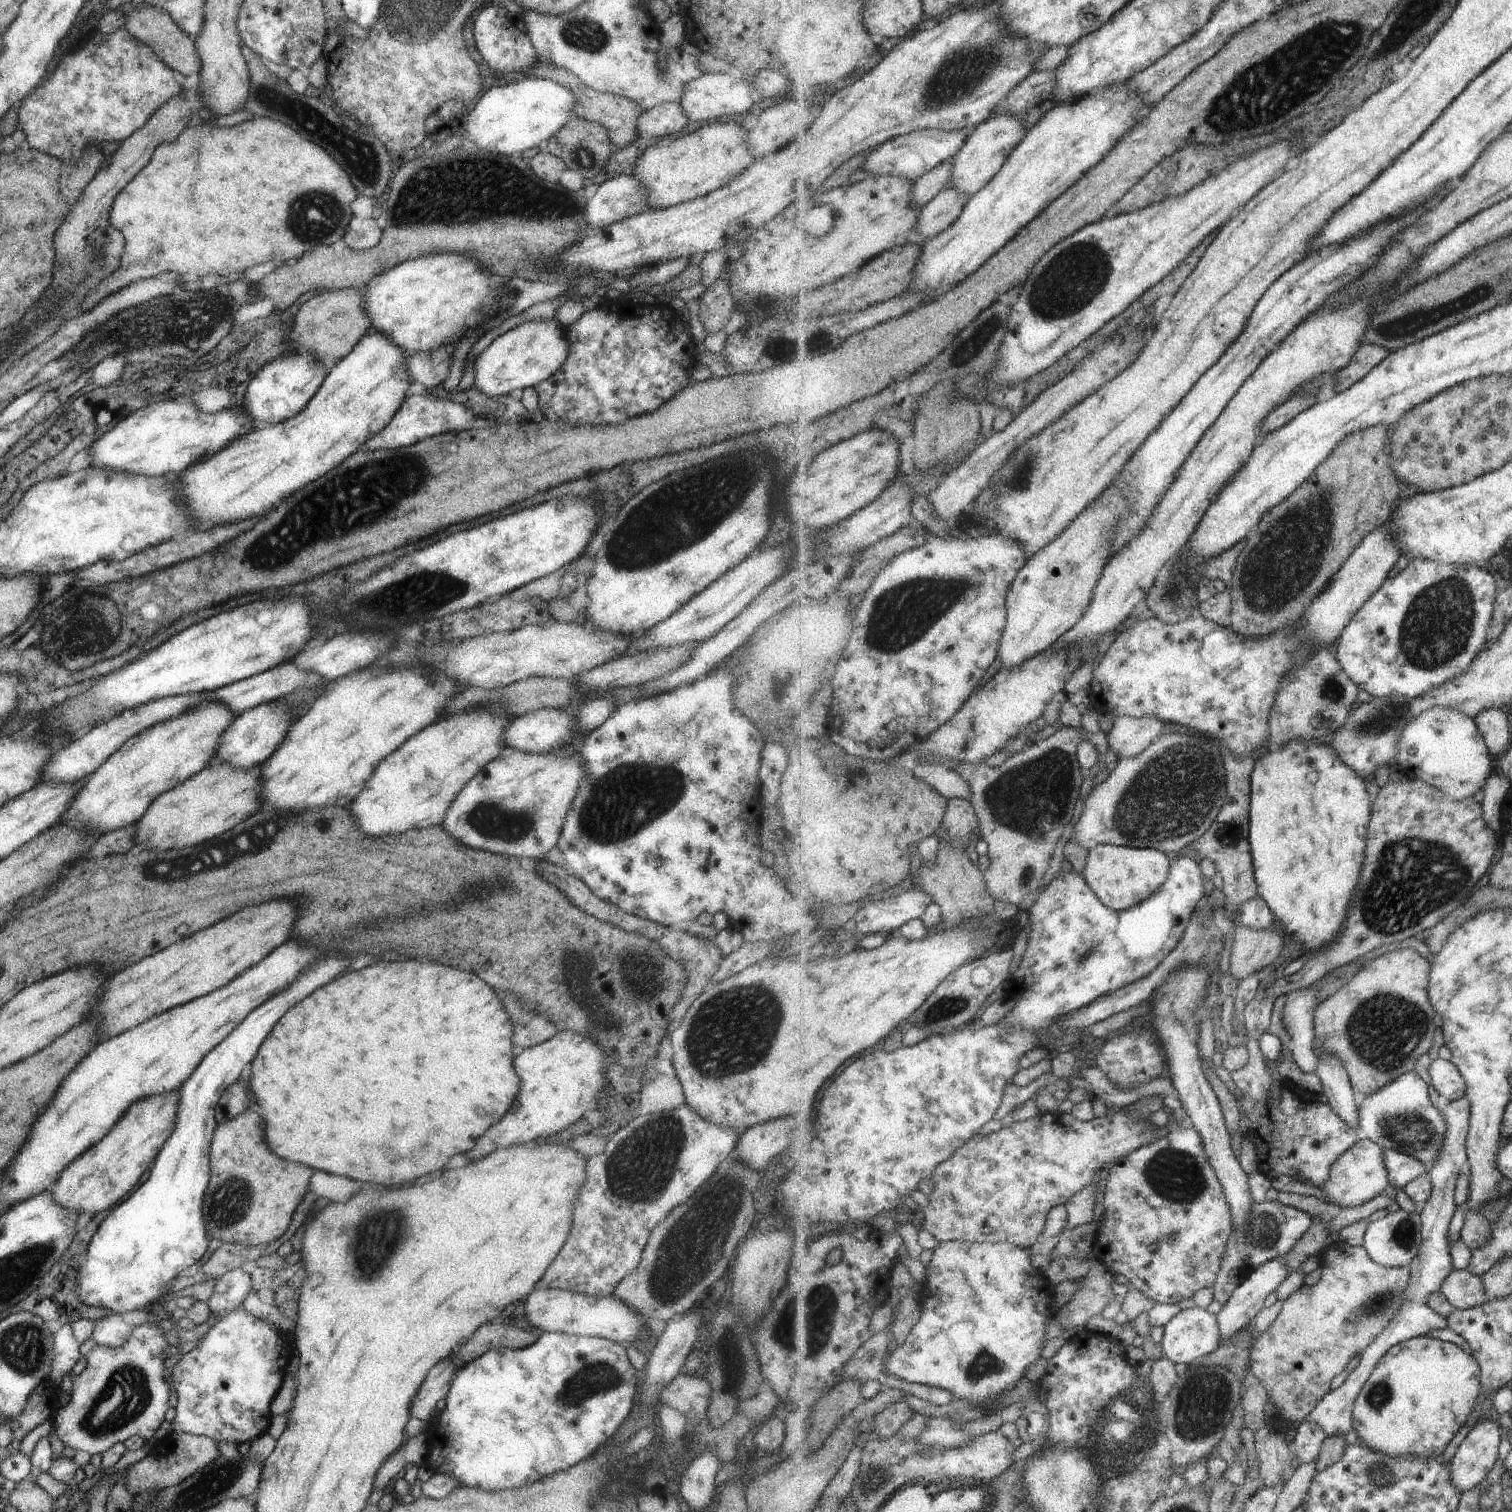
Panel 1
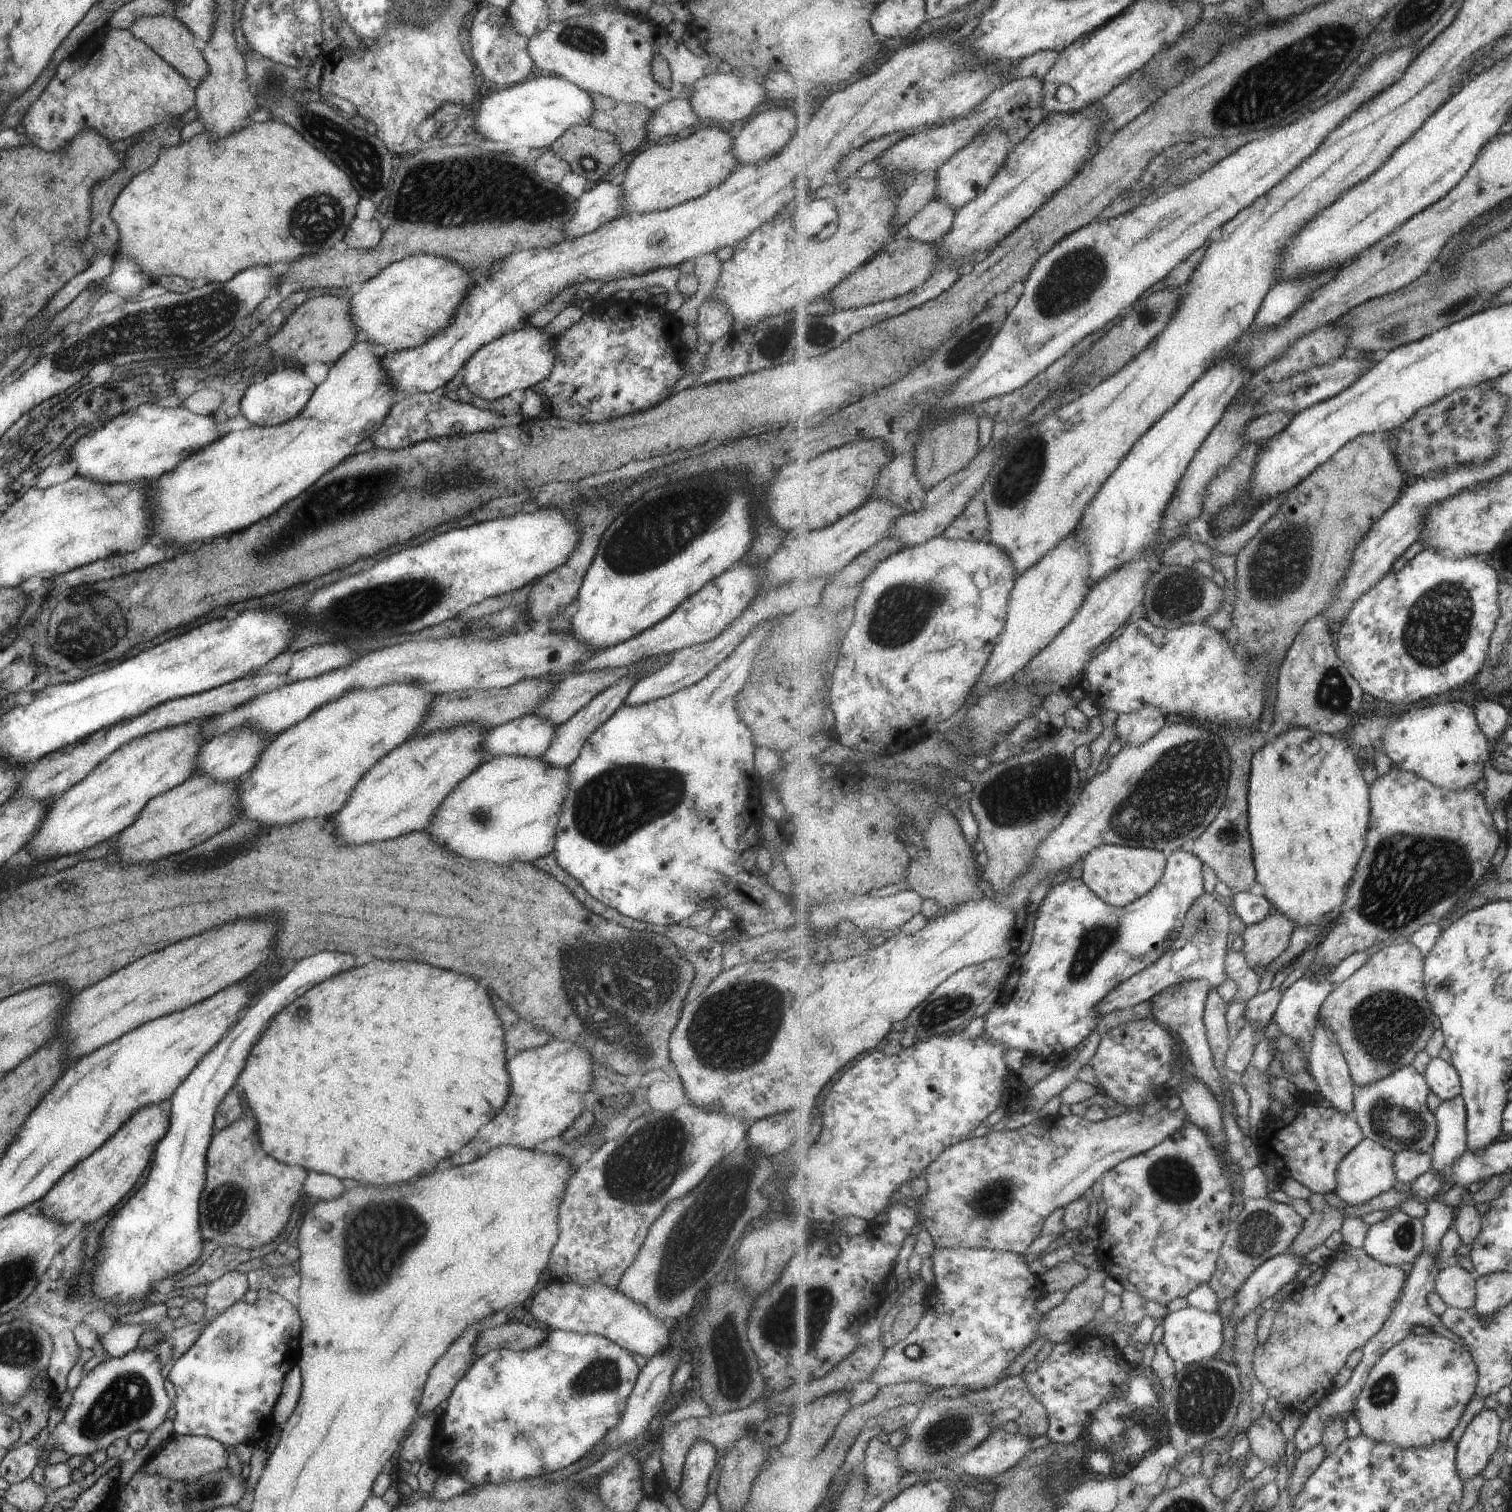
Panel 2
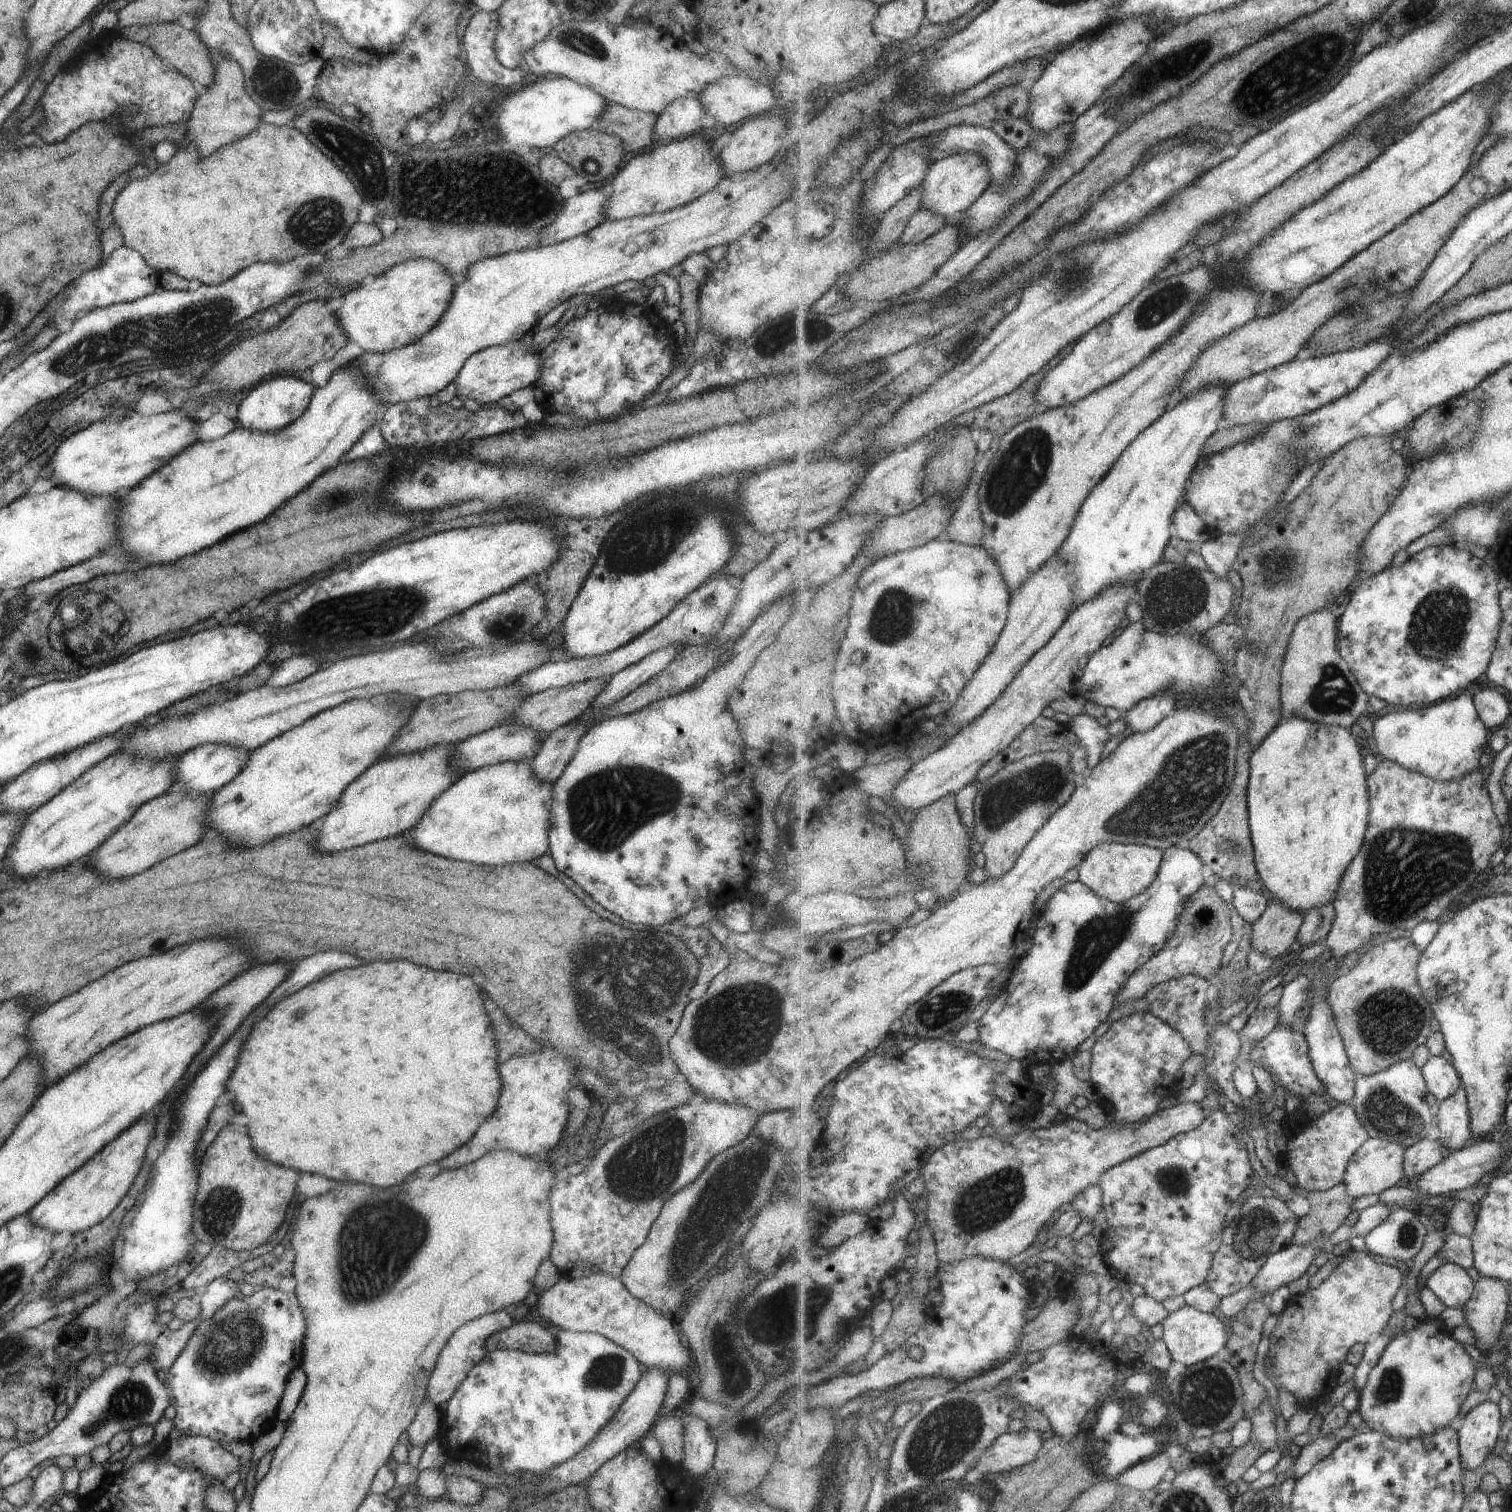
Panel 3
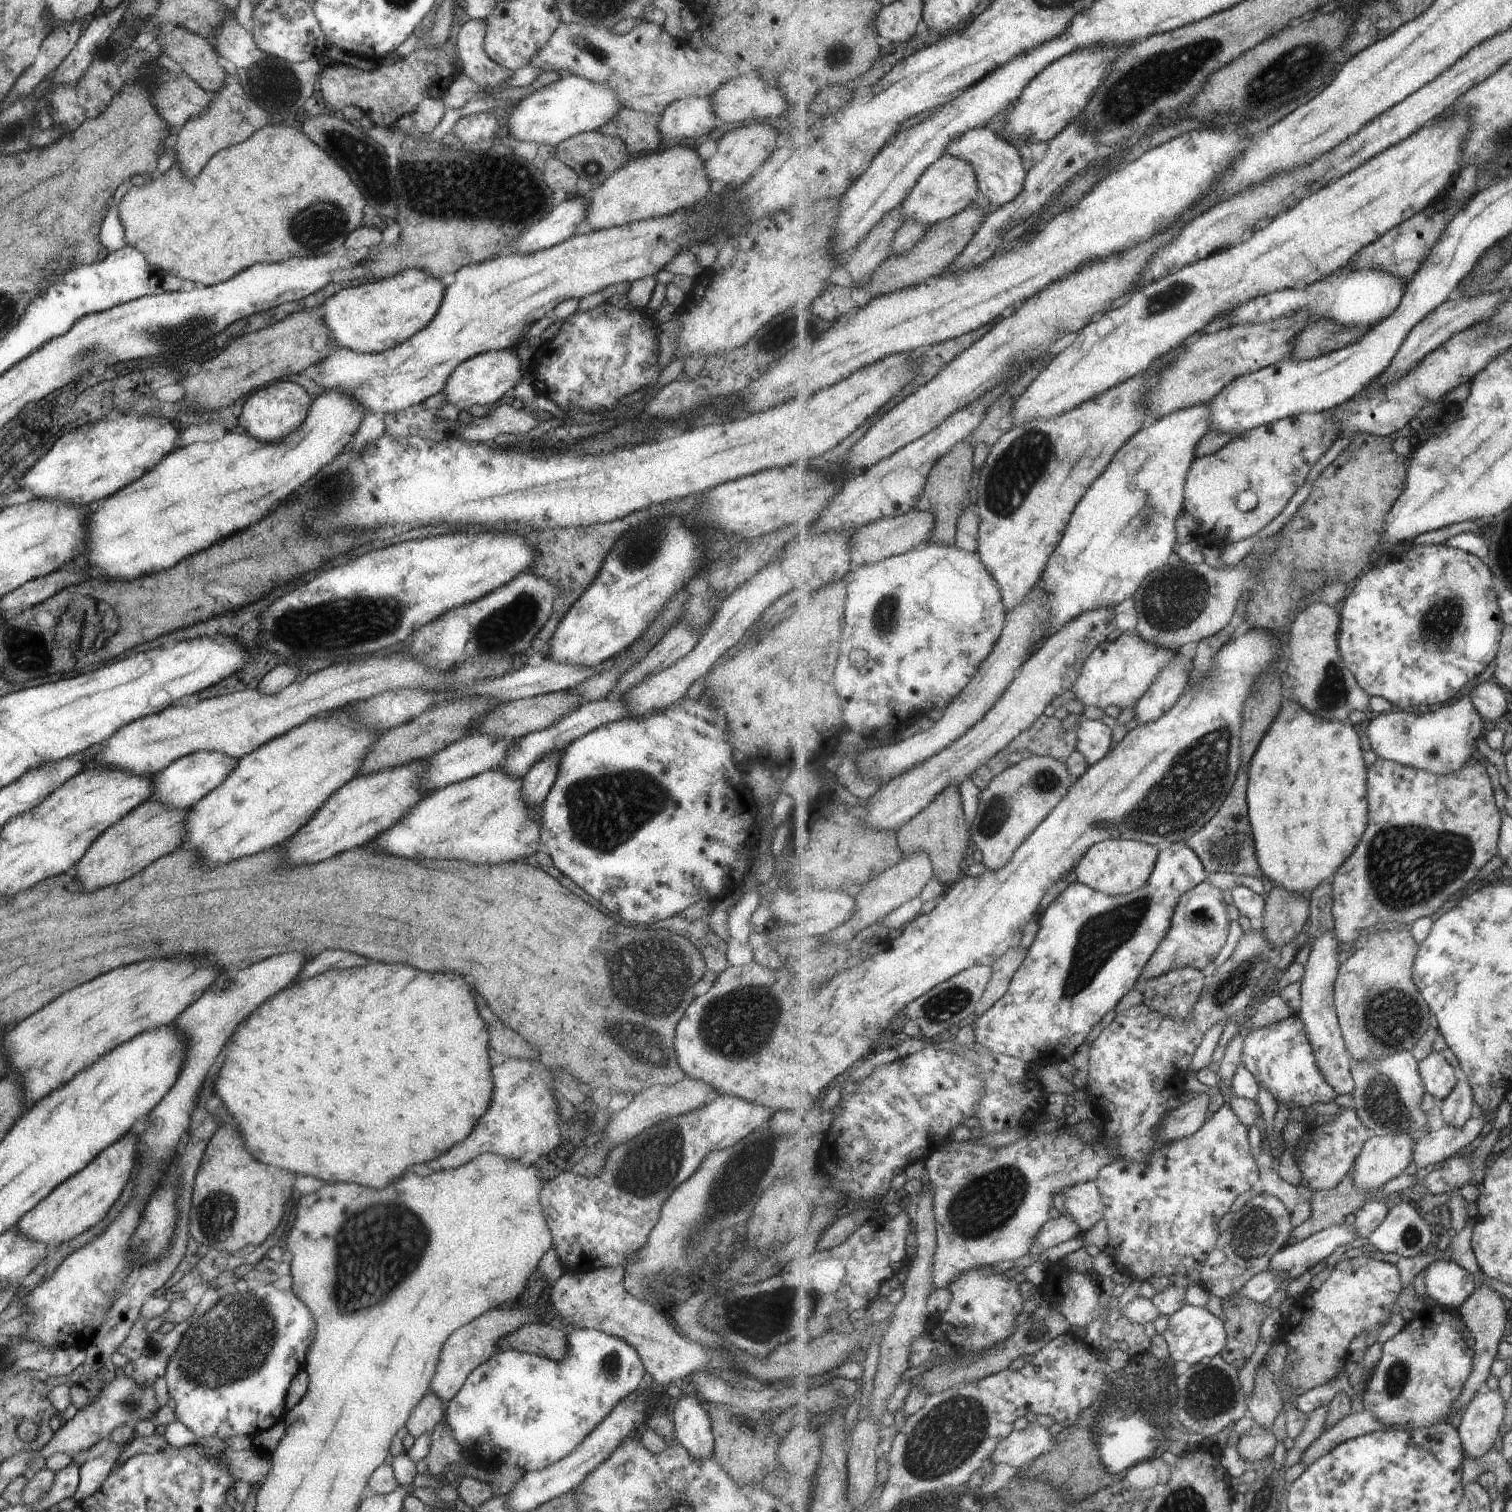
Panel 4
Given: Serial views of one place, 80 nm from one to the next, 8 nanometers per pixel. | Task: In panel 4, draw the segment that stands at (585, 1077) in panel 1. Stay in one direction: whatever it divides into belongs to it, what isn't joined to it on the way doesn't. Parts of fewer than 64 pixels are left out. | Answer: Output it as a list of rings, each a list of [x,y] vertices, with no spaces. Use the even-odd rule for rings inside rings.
[[[509,1058],[503,1064],[490,1068],[490,1073],[493,1081],[491,1106],[478,1118],[473,1130],[461,1142],[451,1146],[451,1150],[441,1154],[437,1160],[427,1162],[427,1168],[457,1168],[483,1152],[516,1161],[526,1152],[535,1152],[541,1158],[559,1144],[559,1108],[551,1094],[551,1086],[557,1086],[557,1082],[551,1080],[551,1069],[539,1064],[537,1060]]]

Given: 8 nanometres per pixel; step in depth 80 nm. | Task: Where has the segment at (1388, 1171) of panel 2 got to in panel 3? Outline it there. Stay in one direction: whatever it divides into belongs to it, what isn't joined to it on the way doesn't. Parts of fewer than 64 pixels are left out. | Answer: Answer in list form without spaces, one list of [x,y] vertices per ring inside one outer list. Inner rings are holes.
[[[1369,1137],[1361,1148],[1349,1159],[1343,1185],[1351,1198],[1371,1196],[1384,1193],[1391,1187],[1397,1187],[1397,1182],[1404,1177],[1404,1160],[1407,1148],[1396,1142],[1387,1142],[1380,1138]]]

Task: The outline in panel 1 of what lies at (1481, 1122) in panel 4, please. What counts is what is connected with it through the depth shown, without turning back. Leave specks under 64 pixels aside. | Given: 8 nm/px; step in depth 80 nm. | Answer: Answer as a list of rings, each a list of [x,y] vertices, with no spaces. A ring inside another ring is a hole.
[[[1384,1149],[1386,1167],[1390,1174],[1390,1184],[1397,1190],[1404,1189],[1411,1181],[1427,1175],[1429,1167],[1423,1161],[1404,1151]]]

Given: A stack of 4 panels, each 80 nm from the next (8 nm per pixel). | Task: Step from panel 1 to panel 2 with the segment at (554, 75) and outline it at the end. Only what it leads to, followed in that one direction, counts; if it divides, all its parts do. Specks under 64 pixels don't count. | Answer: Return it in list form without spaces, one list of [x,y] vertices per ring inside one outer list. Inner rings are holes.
[[[597,93],[590,94],[593,110],[587,124],[597,130],[610,132],[622,153],[635,150],[641,141],[649,139],[644,122],[652,111],[643,105],[615,101]]]

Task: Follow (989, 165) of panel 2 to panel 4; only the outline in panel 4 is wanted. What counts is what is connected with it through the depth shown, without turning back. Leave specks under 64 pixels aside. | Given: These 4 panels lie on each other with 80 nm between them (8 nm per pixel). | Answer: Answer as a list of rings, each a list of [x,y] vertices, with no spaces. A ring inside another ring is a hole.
[[[945,154],[926,170],[901,207],[904,208],[906,220],[915,219],[931,226],[943,222],[945,219],[953,218],[981,199],[978,174],[974,166],[962,158]]]

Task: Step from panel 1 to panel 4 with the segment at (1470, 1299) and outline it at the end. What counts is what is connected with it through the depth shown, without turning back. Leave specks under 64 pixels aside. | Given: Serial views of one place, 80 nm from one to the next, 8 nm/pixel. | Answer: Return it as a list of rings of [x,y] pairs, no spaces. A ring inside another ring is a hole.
[[[1449,1260],[1435,1261],[1428,1265],[1426,1292],[1442,1308],[1459,1310],[1475,1292],[1482,1280],[1466,1268]]]

